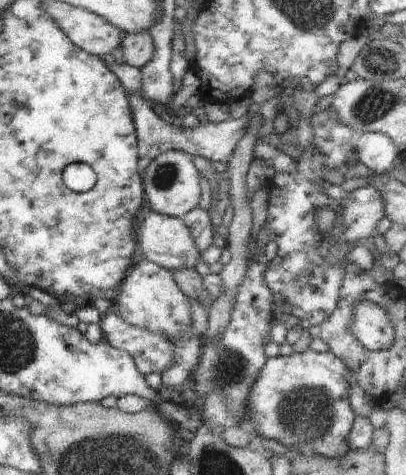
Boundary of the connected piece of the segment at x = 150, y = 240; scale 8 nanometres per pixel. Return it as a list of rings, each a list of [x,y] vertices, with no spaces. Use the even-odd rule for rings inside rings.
[[[151,211],[136,228],[138,257],[151,261],[165,270],[195,268],[195,263],[202,257],[195,247],[195,241],[193,241],[189,229],[180,218]]]

